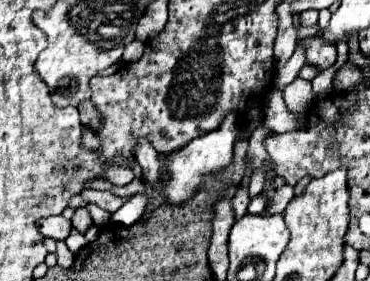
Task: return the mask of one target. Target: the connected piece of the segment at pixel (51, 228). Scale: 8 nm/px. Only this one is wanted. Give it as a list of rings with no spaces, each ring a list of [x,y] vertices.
[[[48,216],[48,218],[38,222],[38,228],[46,238],[66,240],[68,234],[72,232],[72,222],[66,220],[64,216]]]

